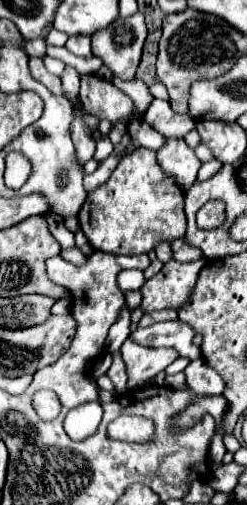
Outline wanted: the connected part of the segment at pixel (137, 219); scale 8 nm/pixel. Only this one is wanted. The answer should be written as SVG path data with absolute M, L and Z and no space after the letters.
M137 149L135 153L123 157L113 171L113 175L95 191L87 193L87 199L83 203L83 209L77 215L79 227L85 233L87 241L93 249L105 251L105 253L119 253L119 255L141 255L155 249L161 241L173 241L181 239L185 235L187 219L183 211L183 191L175 183L171 175L167 175L159 163L157 153L151 149Z

